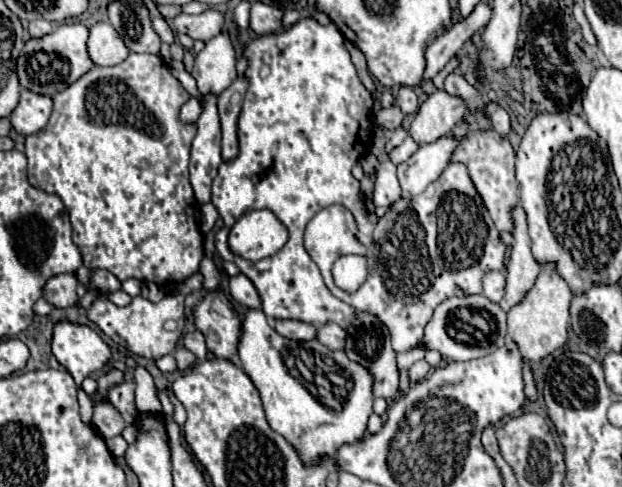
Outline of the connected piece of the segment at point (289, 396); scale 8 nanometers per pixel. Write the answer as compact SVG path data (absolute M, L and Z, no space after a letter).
M247 311L243 317L243 335L239 343L239 361L243 371L257 387L267 423L273 431L281 433L299 453L301 461L309 467L317 465L323 457L335 457L337 449L345 443L355 443L365 435L367 419L373 413L373 381L371 373L363 369L363 397L341 399L341 409L329 409L321 405L287 369L287 359L313 359L313 341L291 341L279 335L269 323L263 311Z

